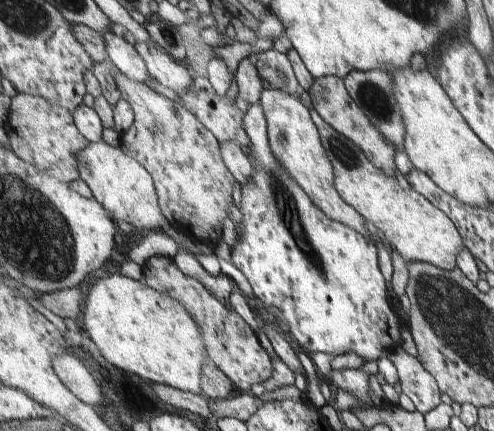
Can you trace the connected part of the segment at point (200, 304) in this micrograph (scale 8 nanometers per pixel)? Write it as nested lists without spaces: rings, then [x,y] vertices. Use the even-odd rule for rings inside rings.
[[[166,256],[151,258],[149,264],[142,268],[142,273],[148,285],[160,292],[166,292],[190,312],[190,316],[196,320],[198,330],[206,342],[210,361],[217,364],[236,387],[250,393],[252,384],[268,382],[268,378],[274,376],[271,356],[262,346],[252,326],[232,307],[224,306],[200,280],[184,274],[172,259]]]

